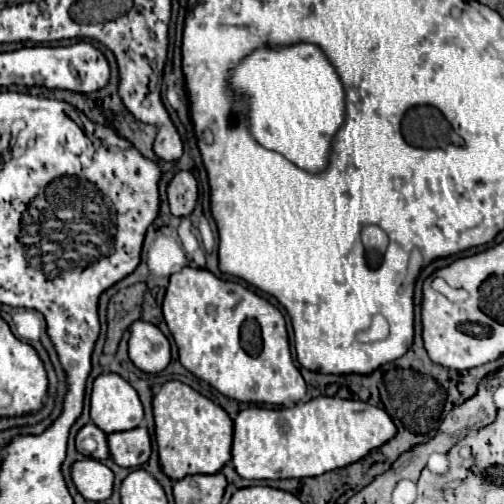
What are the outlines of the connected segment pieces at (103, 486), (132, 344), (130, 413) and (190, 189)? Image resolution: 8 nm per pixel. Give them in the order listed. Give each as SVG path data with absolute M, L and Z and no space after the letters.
M85 458L73 462L71 478L79 494L91 502L103 502L113 492L113 472L101 460Z
M135 320L129 328L129 358L147 374L161 372L171 360L169 340L151 322Z
M99 374L91 390L91 420L103 432L131 430L143 420L143 406L137 392L119 374Z
M177 172L167 184L167 200L171 213L176 217L191 214L197 202L197 182L189 172Z

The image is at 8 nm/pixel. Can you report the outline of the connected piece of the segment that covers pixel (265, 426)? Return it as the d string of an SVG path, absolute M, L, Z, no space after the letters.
M317 396L291 408L245 408L233 420L231 462L241 478L307 478L365 458L395 434L389 414L377 406L337 396Z

